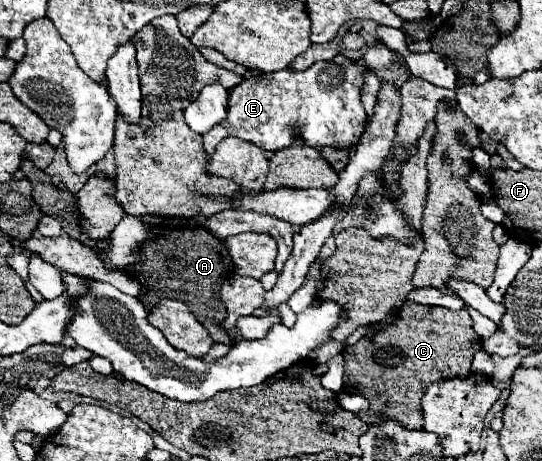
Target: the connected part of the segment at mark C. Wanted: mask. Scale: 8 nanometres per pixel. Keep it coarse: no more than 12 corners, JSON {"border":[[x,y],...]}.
{"border":[[406,303],[344,351],[344,391],[422,429],[426,387],[468,377],[468,311]]}

